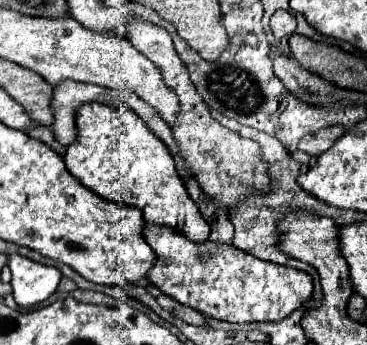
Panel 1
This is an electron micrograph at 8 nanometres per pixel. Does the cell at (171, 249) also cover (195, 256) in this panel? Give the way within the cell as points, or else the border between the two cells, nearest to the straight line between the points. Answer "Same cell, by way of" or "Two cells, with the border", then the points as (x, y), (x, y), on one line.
Same cell, by way of (181, 258)

